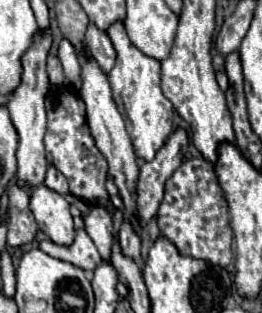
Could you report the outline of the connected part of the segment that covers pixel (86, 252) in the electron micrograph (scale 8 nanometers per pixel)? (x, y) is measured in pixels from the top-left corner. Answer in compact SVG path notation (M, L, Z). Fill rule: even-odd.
M77 230L75 242L71 246L57 246L51 240L43 240L39 248L59 260L67 260L83 270L95 270L97 262L101 262L101 256L97 254L97 248L93 246L93 240L85 234L85 230Z

